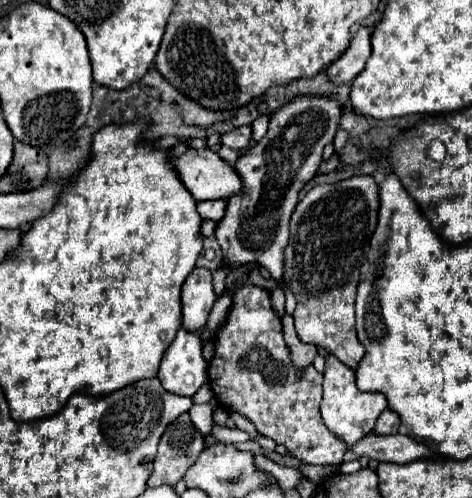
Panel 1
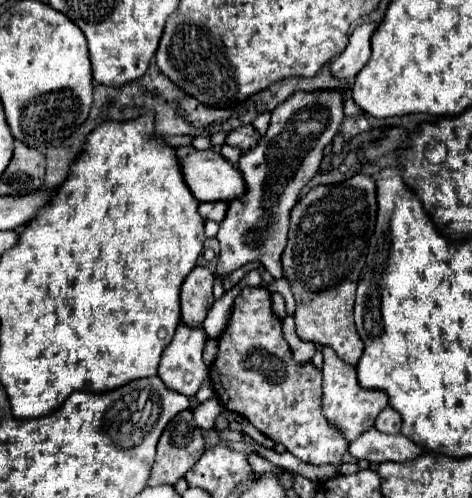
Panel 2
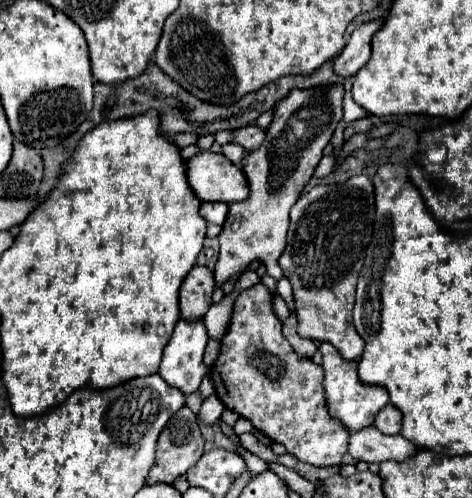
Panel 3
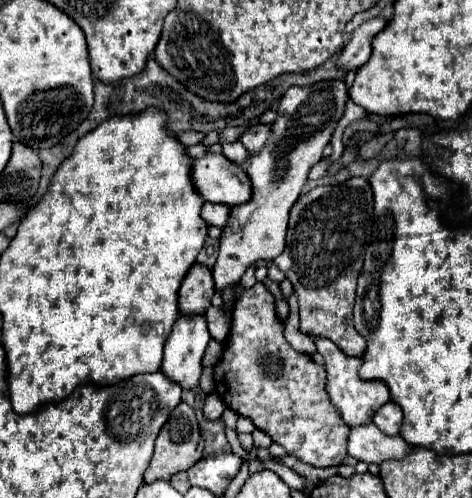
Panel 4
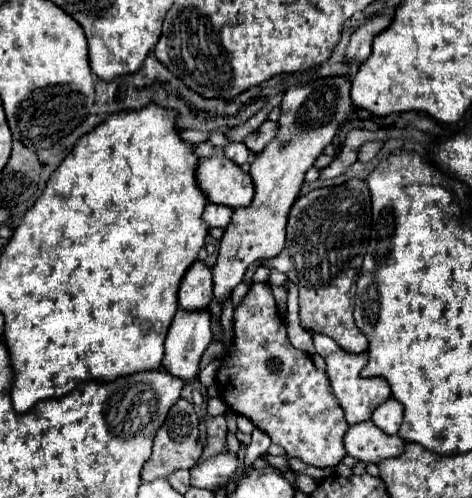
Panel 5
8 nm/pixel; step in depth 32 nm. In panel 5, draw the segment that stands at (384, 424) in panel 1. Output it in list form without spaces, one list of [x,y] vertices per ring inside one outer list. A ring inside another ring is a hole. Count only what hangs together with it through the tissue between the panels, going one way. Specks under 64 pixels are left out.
[[[388,398],[384,404],[380,404],[374,410],[372,422],[380,426],[386,434],[398,434],[398,428],[402,424],[402,414],[404,414],[404,406],[398,400]]]

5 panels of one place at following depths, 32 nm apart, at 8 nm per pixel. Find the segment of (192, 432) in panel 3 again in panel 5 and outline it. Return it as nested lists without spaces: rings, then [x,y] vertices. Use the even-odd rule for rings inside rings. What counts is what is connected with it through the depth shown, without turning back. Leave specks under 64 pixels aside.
[[[180,398],[174,404],[174,408],[168,412],[160,430],[156,432],[152,456],[146,460],[142,468],[142,482],[168,478],[174,470],[180,470],[180,468],[192,468],[198,462],[200,454],[202,454],[202,444],[198,438],[198,416],[194,412],[194,406],[186,398]]]

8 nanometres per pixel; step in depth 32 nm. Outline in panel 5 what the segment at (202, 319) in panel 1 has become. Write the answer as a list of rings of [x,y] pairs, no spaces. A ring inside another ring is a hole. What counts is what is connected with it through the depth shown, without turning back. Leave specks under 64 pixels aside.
[[[196,260],[184,274],[178,290],[178,304],[184,310],[204,310],[212,300],[212,274],[206,262]]]

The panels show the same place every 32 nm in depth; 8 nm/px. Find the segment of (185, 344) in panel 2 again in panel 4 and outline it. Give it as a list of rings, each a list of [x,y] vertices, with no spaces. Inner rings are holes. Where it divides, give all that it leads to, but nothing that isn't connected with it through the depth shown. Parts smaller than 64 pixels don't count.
[[[180,314],[166,340],[162,372],[182,388],[196,388],[202,374],[202,356],[210,342],[204,314]]]

